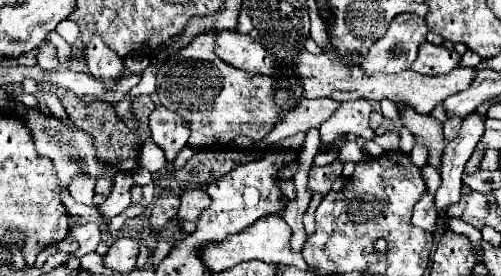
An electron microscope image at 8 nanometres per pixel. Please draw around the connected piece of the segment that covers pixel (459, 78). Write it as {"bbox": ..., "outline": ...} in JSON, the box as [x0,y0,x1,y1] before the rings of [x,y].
{"bbox":[294,52,476,114],"outline":[[[302,52],[302,56],[298,56],[298,60],[294,60],[294,76],[298,76],[302,80],[302,90],[306,92],[306,98],[310,98],[310,100],[332,98],[338,102],[346,102],[346,100],[364,98],[364,100],[378,100],[380,102],[386,98],[394,104],[410,104],[410,108],[414,108],[416,112],[430,114],[448,96],[466,90],[470,86],[470,80],[474,80],[476,72],[474,72],[474,68],[458,66],[448,76],[422,76],[412,70],[406,70],[402,74],[366,76],[358,66],[348,68],[340,60],[330,60],[326,54],[316,56],[310,52]]]}

